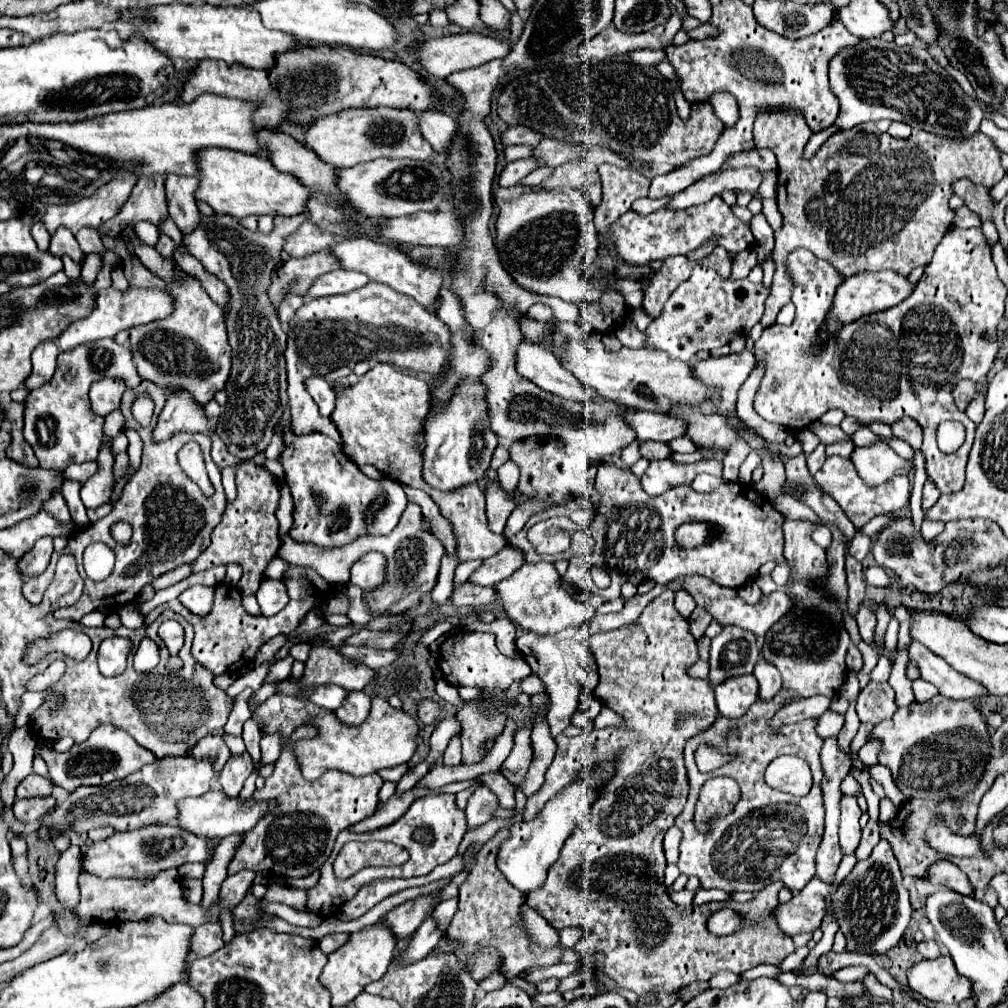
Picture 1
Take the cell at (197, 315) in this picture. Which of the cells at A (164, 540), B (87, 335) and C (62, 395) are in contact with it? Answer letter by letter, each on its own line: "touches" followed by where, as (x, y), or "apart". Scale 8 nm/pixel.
A: touches (156, 384)
B: touches (158, 289)
C: touches (134, 362)

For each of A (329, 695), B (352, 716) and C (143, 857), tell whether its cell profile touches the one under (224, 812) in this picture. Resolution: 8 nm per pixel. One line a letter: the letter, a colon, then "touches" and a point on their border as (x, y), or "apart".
A: apart
B: apart
C: touches (191, 832)

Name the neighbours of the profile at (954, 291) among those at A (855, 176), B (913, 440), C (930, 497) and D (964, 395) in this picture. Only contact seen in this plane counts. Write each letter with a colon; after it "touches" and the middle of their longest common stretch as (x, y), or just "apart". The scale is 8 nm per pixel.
A: touches (817, 258)
B: touches (917, 424)
C: touches (935, 486)
D: touches (954, 388)

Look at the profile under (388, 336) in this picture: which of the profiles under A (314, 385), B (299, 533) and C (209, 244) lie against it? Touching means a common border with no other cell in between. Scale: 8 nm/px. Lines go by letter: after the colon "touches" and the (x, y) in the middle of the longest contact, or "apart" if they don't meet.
A: touches (314, 399)
B: touches (314, 431)
C: touches (285, 367)

